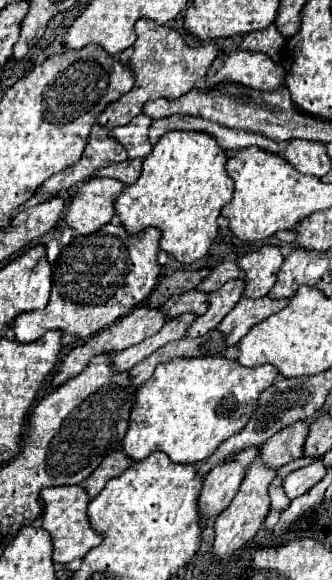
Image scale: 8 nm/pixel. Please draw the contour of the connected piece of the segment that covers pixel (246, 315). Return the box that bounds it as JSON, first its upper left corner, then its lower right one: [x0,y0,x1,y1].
[217,296,289,346]

